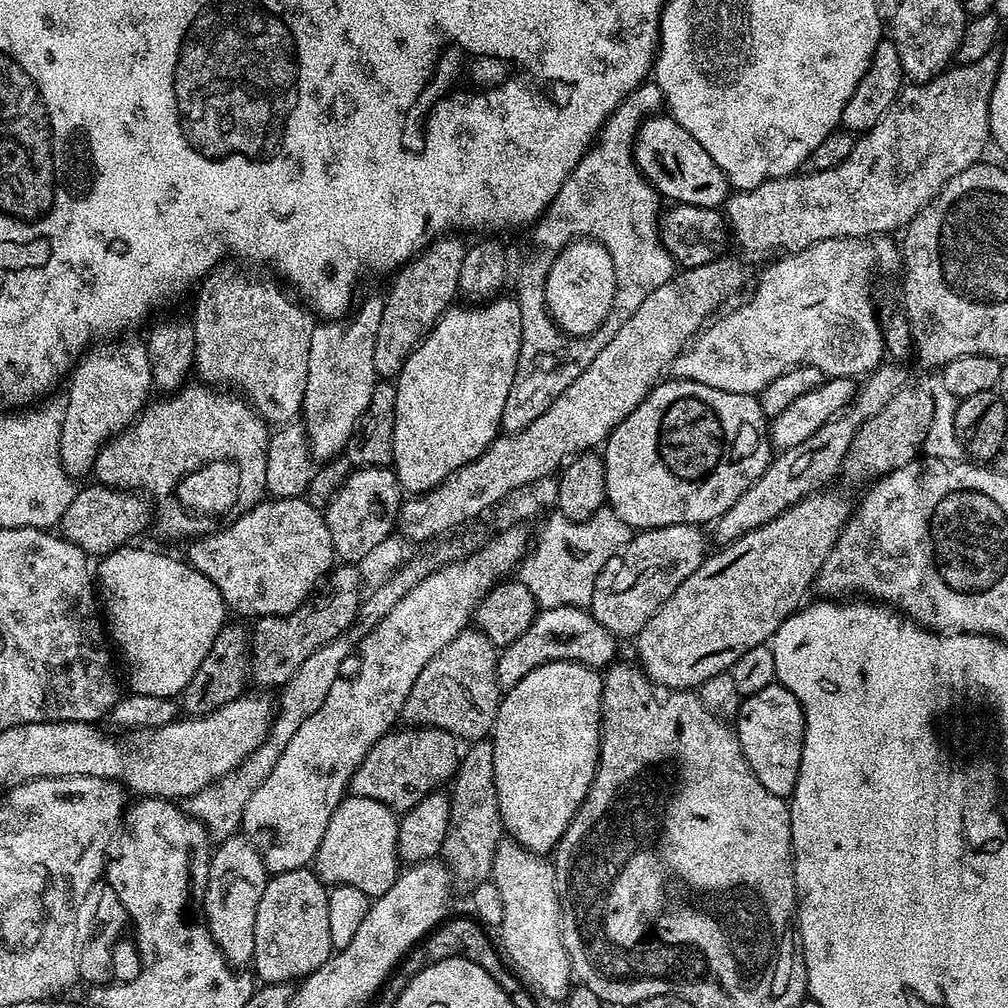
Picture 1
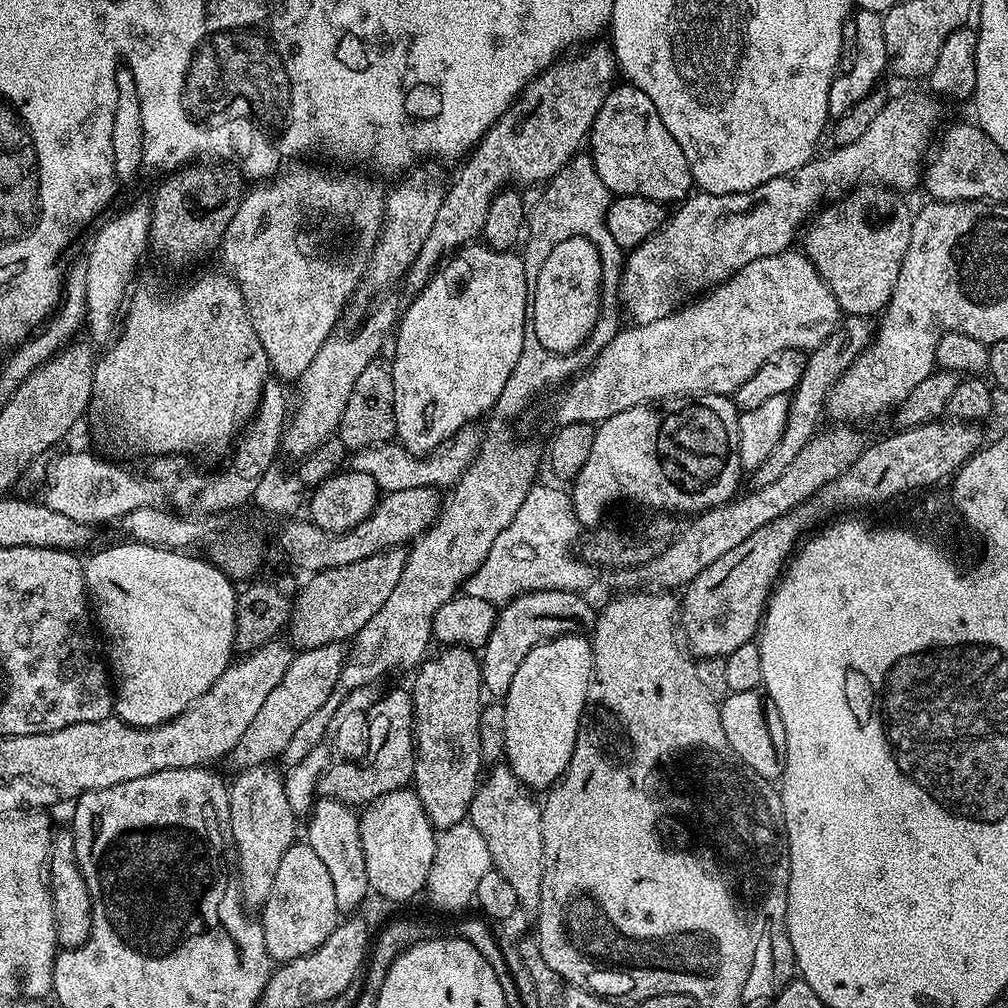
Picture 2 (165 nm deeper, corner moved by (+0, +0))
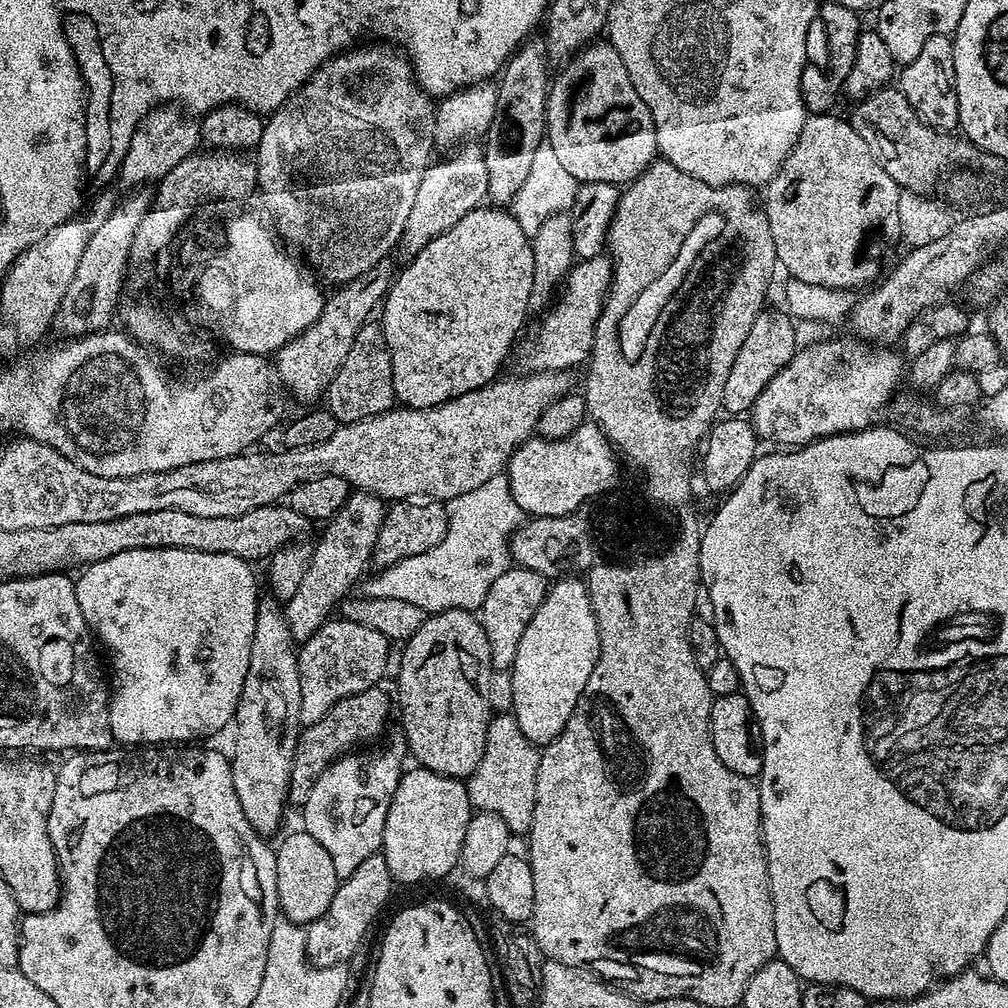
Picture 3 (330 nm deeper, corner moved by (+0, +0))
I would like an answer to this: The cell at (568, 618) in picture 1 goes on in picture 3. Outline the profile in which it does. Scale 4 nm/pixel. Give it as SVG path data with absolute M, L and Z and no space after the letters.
M509 566L502 575L494 578L494 586L490 586L484 599L482 623L486 637L489 638L490 658L495 671L507 672L511 669L514 658L518 654L518 642L522 642L522 634L530 618L534 618L534 614L542 606L549 589L548 578L535 573L534 570L519 566Z

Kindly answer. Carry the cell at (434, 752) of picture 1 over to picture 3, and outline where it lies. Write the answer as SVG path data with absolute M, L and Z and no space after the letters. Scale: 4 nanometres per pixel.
M377 686L370 690L362 690L350 698L342 698L318 722L307 725L301 731L300 738L296 742L294 754L294 766L292 777L288 783L289 801L296 806L303 805L308 791L314 786L314 782L324 771L342 756L349 755L353 750L360 750L363 744L372 744L384 732L388 724L388 711L393 711L394 704L383 692L383 687Z

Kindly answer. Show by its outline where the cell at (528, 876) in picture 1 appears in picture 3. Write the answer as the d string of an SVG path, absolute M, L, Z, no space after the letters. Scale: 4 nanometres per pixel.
M493 715L486 734L486 746L482 750L482 762L478 762L466 780L473 809L476 812L496 812L513 834L531 832L538 794L540 753L541 749L522 734L522 726L518 726L515 716Z

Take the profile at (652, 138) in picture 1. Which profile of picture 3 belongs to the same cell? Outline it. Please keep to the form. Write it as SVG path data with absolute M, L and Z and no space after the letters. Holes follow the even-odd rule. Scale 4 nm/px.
M593 42L581 48L565 63L568 65L557 76L555 73L548 89L546 140L554 148L563 169L580 184L610 182L617 186L627 186L657 159L656 127L646 102L638 98L638 90L634 90L634 82L630 82L630 74L626 74L626 62L622 62L622 54L614 50L611 42L600 43ZM568 91L576 92L569 108Z

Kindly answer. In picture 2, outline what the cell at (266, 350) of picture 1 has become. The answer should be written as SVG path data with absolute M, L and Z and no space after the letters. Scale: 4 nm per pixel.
M292 162L280 169L275 176L267 182L257 183L245 191L234 218L230 218L230 226L226 226L226 234L218 249L218 256L224 259L223 267L229 276L235 280L236 285L242 290L242 298L246 302L246 310L250 316L250 326L254 326L254 334L258 334L258 342L262 342L262 350L266 350L269 369L281 381L299 381L300 375L314 362L314 354L326 342L326 338L337 331L336 322L340 318L340 311L347 304L348 299L356 292L360 280L365 279L368 270L368 260L372 256L374 246L380 237L380 225L384 223L384 201L386 188L368 176L331 176L324 168L315 168L308 162Z

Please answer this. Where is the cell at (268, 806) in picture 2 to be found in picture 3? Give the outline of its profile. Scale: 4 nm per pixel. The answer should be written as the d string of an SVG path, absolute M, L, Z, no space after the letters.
M275 598L261 599L256 605L256 621L254 622L254 642L250 646L250 670L246 670L246 682L242 686L242 694L238 698L238 706L232 715L230 733L232 732L232 752L230 751L230 763L232 766L232 782L234 784L234 794L238 796L238 802L242 804L242 814L246 816L246 822L254 831L261 836L271 837L271 832L280 824L280 819L284 816L284 804L289 803L288 783L292 777L292 767L294 766L294 754L296 753L296 742L300 738L302 725L300 723L300 671L298 670L298 648L292 639L288 623L284 617L284 610L281 601Z

